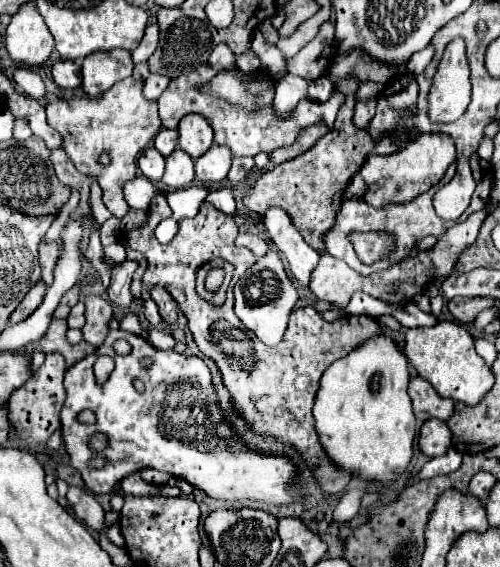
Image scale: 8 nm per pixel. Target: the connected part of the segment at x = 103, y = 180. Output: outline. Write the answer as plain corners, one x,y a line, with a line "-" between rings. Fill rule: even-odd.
125,78
97,98
55,98
47,104
47,122
63,136
63,150
75,168
85,176
97,178
109,212
113,212
115,218
125,218
129,206
121,194
121,184
135,178
135,156
139,156
151,138
163,128
157,102
143,96
143,82
-
103,152
109,154
107,166
99,162

